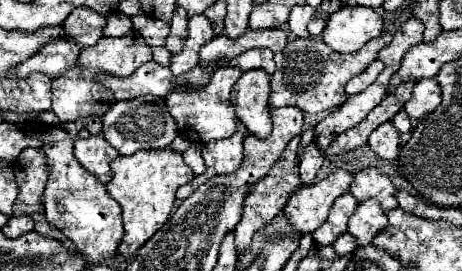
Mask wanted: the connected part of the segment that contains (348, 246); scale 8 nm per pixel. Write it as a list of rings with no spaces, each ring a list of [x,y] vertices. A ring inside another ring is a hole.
[[[341,233],[335,241],[333,241],[333,249],[337,255],[347,255],[355,251],[355,239],[351,237],[351,233]]]

